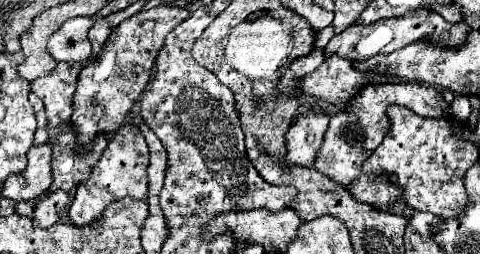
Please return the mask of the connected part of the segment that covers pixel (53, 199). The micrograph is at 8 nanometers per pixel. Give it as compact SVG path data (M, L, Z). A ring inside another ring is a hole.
M54 190L54 192L46 194L44 198L40 198L40 202L36 202L34 214L32 214L34 226L48 228L48 226L56 224L62 210L68 206L68 200L70 198L68 198L68 194L64 190Z

